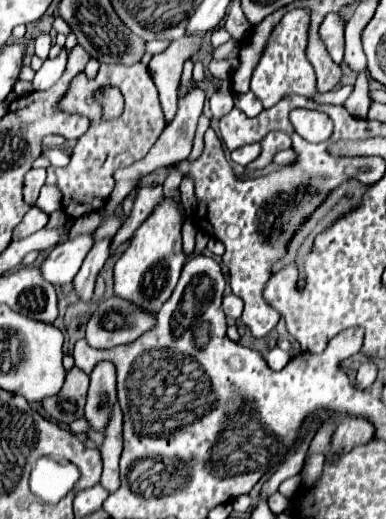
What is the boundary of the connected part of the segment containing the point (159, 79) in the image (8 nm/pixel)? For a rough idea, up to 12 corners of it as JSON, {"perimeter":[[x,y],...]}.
{"perimeter":[[182,38],[150,60],[166,124],[176,116],[182,66],[202,40]]}

